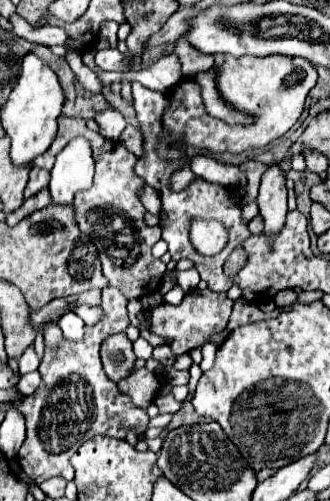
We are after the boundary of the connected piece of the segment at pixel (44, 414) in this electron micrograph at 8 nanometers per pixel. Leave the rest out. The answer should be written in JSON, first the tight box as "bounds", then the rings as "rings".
{"bounds":[16,285,150,483],"rings":[[[108,285],[102,289],[102,319],[96,325],[86,325],[82,339],[62,339],[58,347],[44,349],[44,357],[38,367],[42,383],[18,405],[20,413],[26,417],[26,441],[20,447],[16,461],[32,481],[42,483],[52,477],[72,481],[74,469],[70,465],[70,457],[78,451],[78,445],[90,437],[108,435],[114,439],[126,439],[130,429],[136,429],[138,435],[146,433],[150,421],[146,409],[130,405],[130,397],[122,395],[118,385],[108,379],[100,361],[102,341],[110,335],[122,333],[130,325],[126,303],[128,299]]]}

